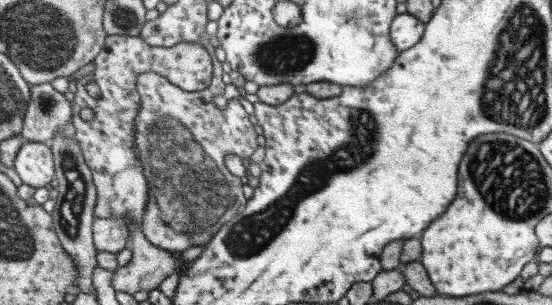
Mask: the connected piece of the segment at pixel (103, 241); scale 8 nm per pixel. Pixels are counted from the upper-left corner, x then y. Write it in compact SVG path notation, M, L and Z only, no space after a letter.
M121 217L95 218L93 244L97 251L118 254L119 251L128 246L129 238L129 229Z

